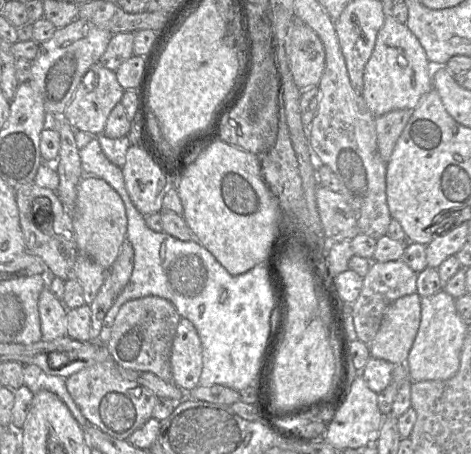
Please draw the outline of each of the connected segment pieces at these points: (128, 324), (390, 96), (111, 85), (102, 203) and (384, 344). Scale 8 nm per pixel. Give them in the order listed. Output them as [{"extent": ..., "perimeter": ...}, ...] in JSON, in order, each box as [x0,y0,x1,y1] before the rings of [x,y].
[{"extent":[106,296,181,384],"perimeter":[[[147,296],[123,304],[115,318],[106,347],[123,369],[151,372],[168,384],[175,384],[171,370],[171,351],[181,316],[174,305],[158,296]]]},{"extent":[361,13,433,116],"perimeter":[[[389,13],[379,30],[375,46],[363,73],[361,93],[365,104],[375,116],[400,109],[413,110],[432,88],[433,66],[418,39]]]},{"extent":[61,63,124,136],"perimeter":[[[95,63],[82,77],[61,117],[75,130],[98,136],[103,133],[106,121],[112,109],[117,103],[121,102],[124,91],[117,81],[115,71],[111,71],[99,63]]]},{"extent":[68,176,127,270],"perimeter":[[[83,176],[77,187],[74,208],[68,211],[72,216],[78,254],[87,256],[105,270],[110,270],[126,240],[127,217],[121,197],[103,179]]]},{"extent":[368,292,421,365],"perimeter":[[[415,292],[386,309],[377,334],[368,344],[370,356],[392,365],[406,363],[421,319],[421,297]]]}]

